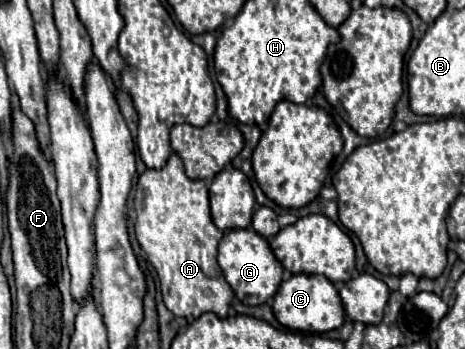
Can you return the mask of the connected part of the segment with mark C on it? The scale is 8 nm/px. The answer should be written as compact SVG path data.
M293 275L291 279L283 281L279 291L273 297L273 315L277 321L293 331L309 331L311 333L325 333L331 329L339 329L345 321L343 303L335 289L335 285L323 275Z

